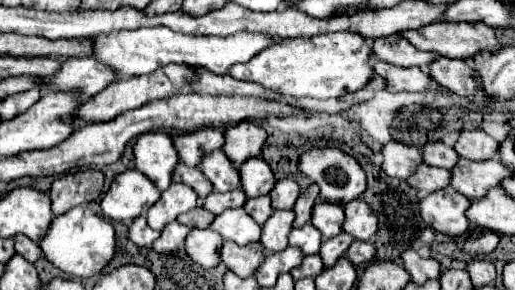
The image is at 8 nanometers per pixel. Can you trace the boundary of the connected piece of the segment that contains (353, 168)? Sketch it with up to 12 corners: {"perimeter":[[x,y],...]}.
{"perimeter":[[310,148],[298,170],[320,198],[346,204],[366,190],[366,174],[340,148]]}

